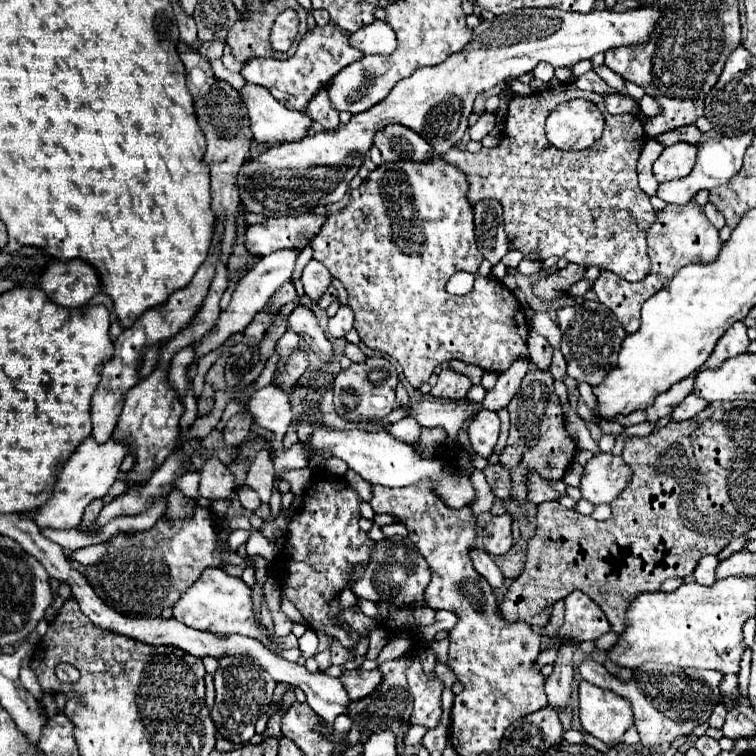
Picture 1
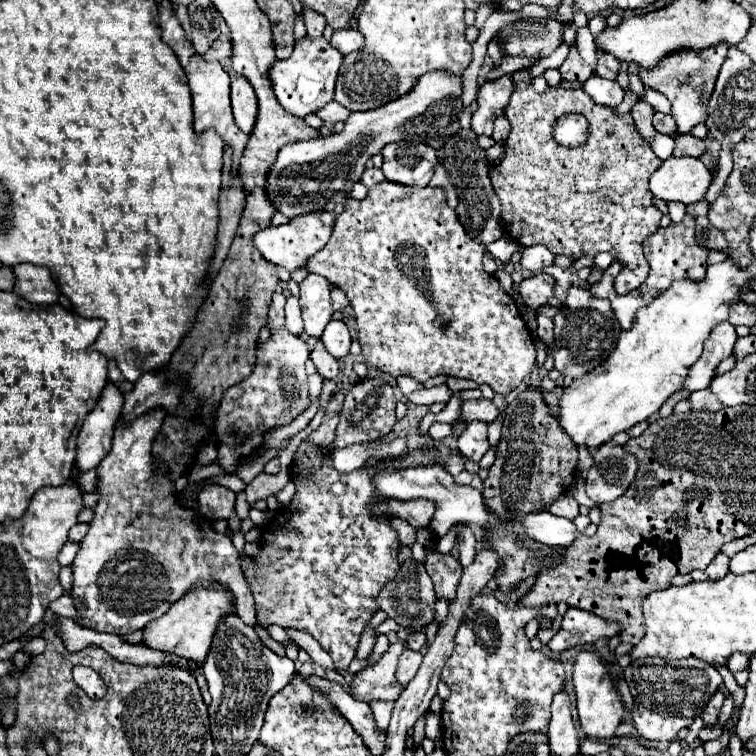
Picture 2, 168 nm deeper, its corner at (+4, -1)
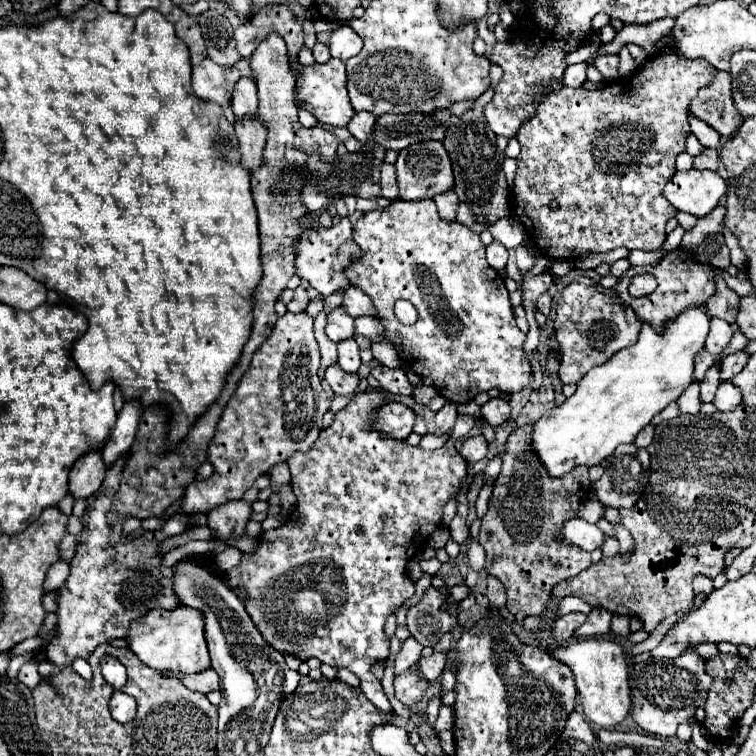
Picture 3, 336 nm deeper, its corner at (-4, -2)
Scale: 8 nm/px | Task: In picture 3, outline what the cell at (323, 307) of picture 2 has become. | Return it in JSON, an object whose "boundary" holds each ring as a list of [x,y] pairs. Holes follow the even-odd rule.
{"boundary":[[[335,307],[329,315],[327,315],[327,325],[325,325],[325,333],[331,341],[343,341],[345,337],[353,335],[353,317],[345,313],[343,307]]]}

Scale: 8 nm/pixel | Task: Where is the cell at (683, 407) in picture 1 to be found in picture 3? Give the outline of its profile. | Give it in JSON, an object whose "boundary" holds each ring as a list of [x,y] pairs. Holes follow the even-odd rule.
{"boundary":[[[723,381],[715,393],[713,405],[719,411],[733,411],[739,403],[741,403],[741,391],[731,381]]]}

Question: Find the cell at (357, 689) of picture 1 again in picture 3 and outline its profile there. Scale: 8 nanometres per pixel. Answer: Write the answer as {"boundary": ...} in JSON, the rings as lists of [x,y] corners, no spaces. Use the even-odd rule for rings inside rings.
{"boundary":[[[405,671],[395,677],[395,697],[407,707],[413,707],[417,701],[421,701],[427,687],[429,687],[427,679],[421,675],[421,671],[417,675],[411,671]]]}

